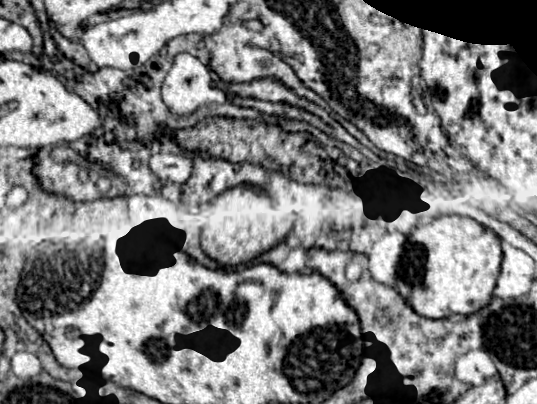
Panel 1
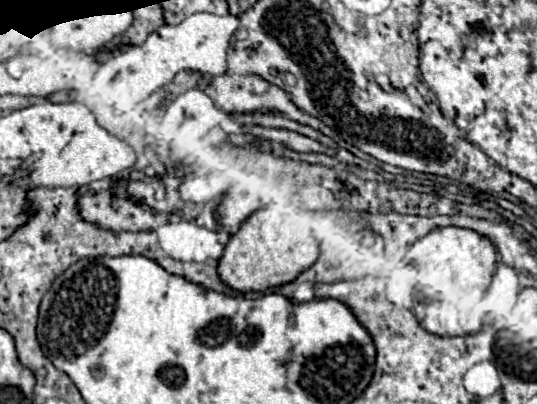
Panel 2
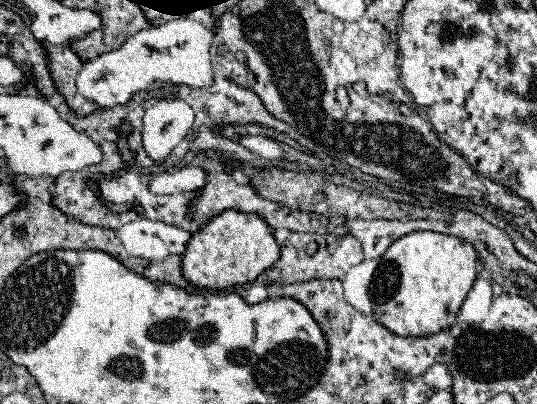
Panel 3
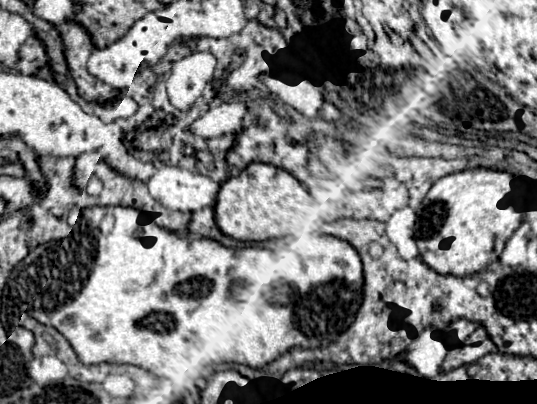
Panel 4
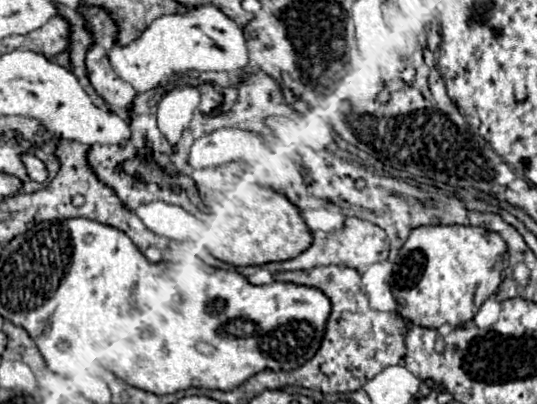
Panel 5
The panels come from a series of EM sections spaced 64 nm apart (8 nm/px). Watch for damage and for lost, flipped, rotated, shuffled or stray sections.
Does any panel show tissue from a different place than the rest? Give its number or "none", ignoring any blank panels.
none

